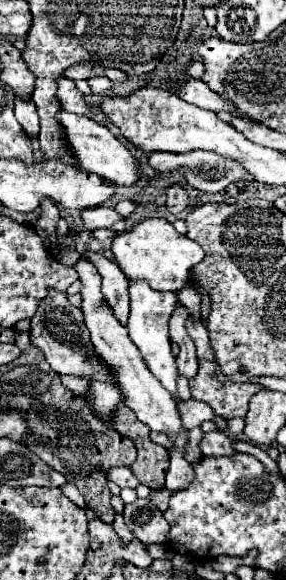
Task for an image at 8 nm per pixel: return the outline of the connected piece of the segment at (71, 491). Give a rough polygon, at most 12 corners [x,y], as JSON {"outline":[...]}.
{"outline":[[66,483],[61,490],[79,507],[87,507],[75,485]]}

